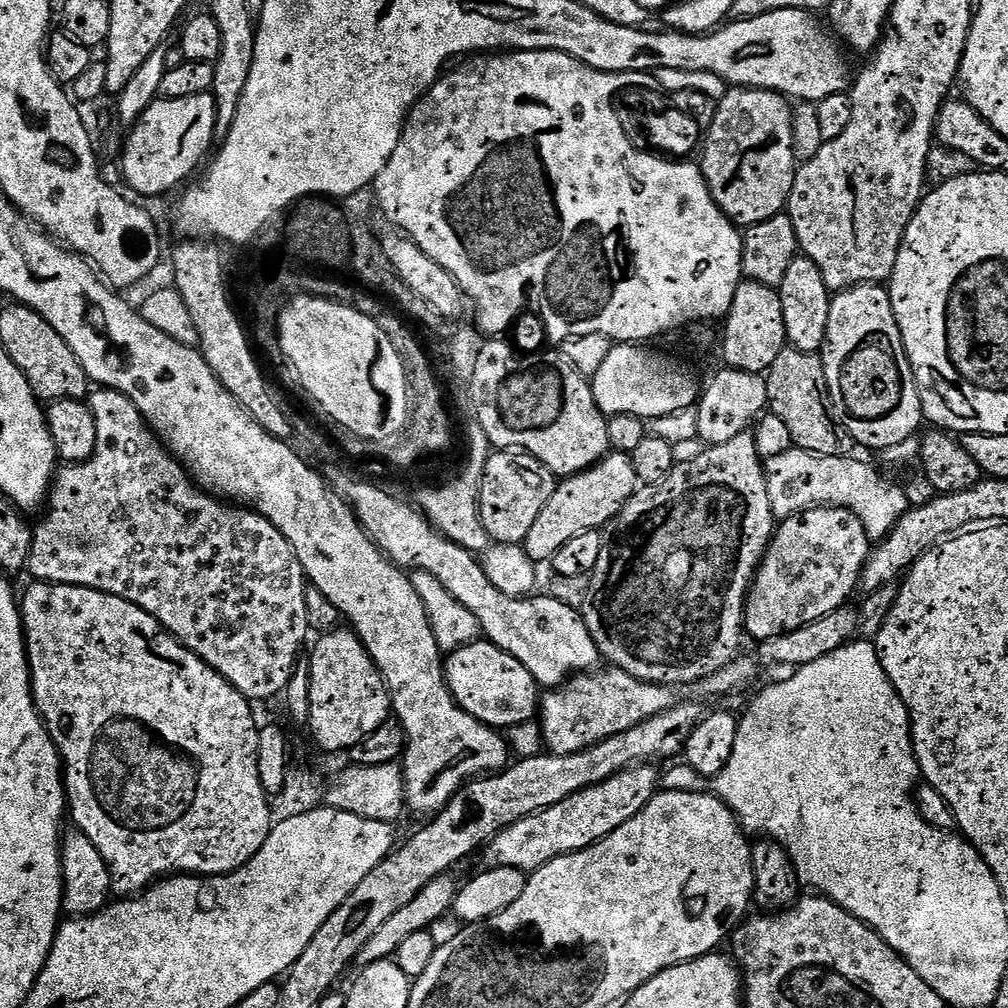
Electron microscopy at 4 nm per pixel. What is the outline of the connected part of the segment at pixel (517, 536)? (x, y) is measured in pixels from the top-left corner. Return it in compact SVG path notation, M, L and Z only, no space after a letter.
M496 450L483 461L480 475L479 509L482 526L497 544L523 545L530 526L542 514L556 492L557 477L538 458L519 450Z

